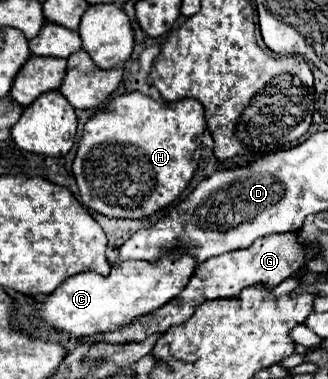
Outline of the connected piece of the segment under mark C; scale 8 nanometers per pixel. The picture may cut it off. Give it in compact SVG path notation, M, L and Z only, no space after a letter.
M166 254L154 264L128 260L120 266L112 266L110 276L106 278L100 278L96 272L76 274L64 280L64 284L60 284L60 288L56 288L52 296L42 300L42 306L34 312L30 320L44 322L52 330L76 338L114 332L124 328L124 324L130 324L134 318L154 312L172 298L176 298L188 284L194 270L196 270L196 260L192 260L192 256Z

